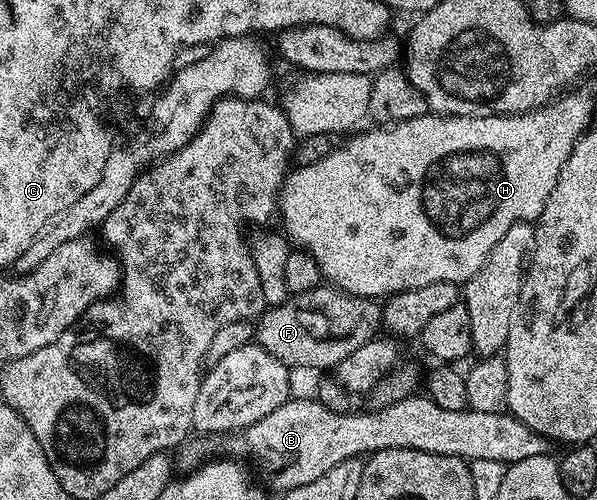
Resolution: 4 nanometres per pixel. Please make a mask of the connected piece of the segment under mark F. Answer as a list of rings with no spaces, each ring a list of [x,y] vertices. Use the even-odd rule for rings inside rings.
[[[321,286],[310,290],[309,292],[295,293],[291,298],[284,301],[283,304],[277,304],[269,307],[255,321],[254,340],[261,348],[264,348],[278,362],[287,364],[289,369],[296,368],[328,368],[335,369],[346,354],[354,354],[358,346],[373,339],[377,335],[376,331],[382,328],[382,308],[379,303],[371,296],[351,296],[349,292],[344,292],[340,288],[331,286]]]

